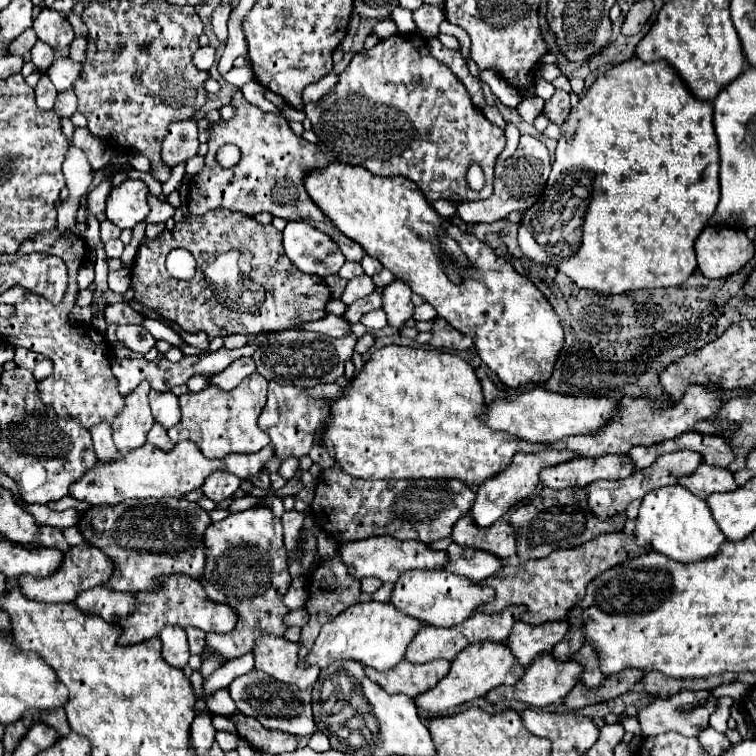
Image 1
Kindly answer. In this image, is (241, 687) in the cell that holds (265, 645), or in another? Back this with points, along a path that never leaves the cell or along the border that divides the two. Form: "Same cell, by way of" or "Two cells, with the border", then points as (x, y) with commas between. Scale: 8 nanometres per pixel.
Two cells, with the border (254, 668), (257, 671), (266, 673), (270, 678), (273, 678), (274, 680), (282, 681), (282, 684), (296, 685), (299, 689), (302, 690), (311, 689)

